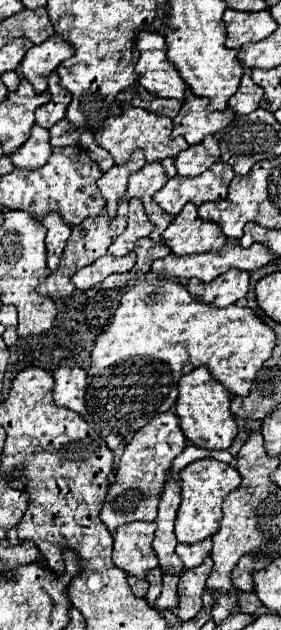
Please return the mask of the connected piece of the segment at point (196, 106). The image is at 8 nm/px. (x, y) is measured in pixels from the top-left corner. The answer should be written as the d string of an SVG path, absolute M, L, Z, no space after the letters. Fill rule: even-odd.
M206 97L186 99L184 105L182 105L182 111L174 119L172 135L174 137L184 137L190 145L198 145L204 137L214 135L216 131L226 127L226 123L230 123L230 119L234 119L232 109L208 113L206 107L208 107Z

